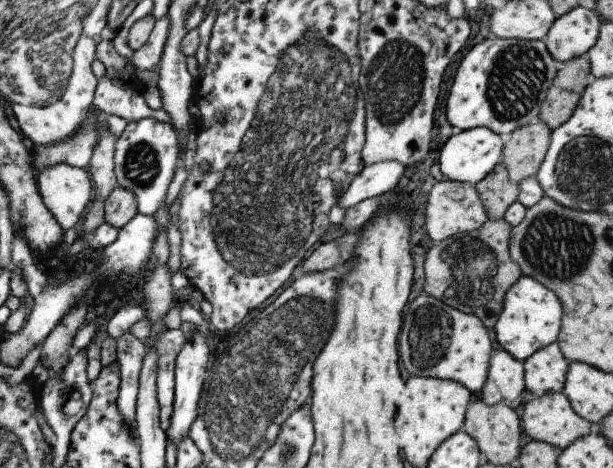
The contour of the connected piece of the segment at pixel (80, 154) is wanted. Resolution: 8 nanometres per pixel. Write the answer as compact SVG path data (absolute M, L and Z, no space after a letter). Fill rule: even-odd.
M95 106L90 109L88 120L82 123L68 141L42 149L35 149L33 156L36 169L41 170L46 166L57 164L57 162L68 162L81 169L87 169L95 145L99 141L99 131L96 126L101 121L106 121L108 116L103 112L101 115L97 115L96 110Z

